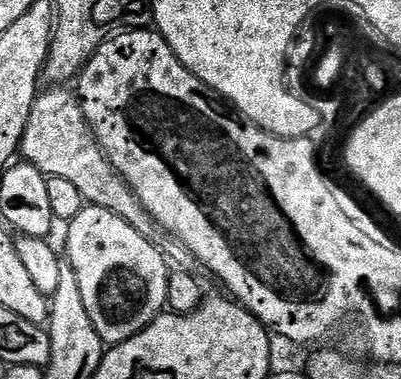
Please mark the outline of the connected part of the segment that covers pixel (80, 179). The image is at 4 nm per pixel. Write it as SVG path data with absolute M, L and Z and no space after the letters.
M48 88L37 97L20 145L23 161L38 167L48 178L70 180L70 184L82 192L85 203L114 212L129 222L141 236L152 238L158 230L156 222L142 208L132 189L124 183L124 178L108 163L88 126L79 97L68 90Z

